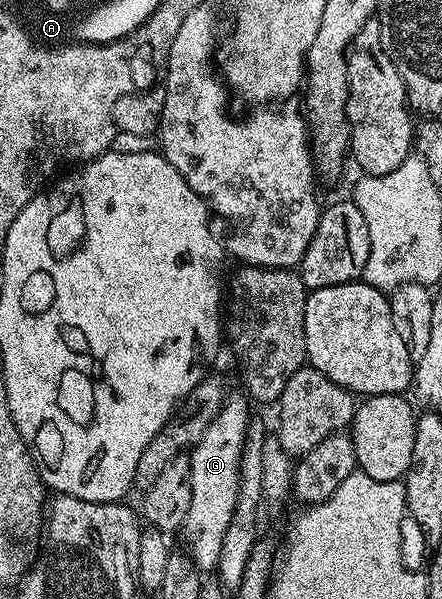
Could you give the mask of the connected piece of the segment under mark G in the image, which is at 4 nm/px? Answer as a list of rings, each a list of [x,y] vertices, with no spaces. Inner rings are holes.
[[[229,396],[216,419],[208,425],[204,435],[189,450],[192,503],[188,515],[180,526],[186,540],[185,552],[199,570],[213,572],[222,553],[223,541],[234,519],[241,481],[242,451],[249,433],[250,413],[247,403],[240,397]]]

